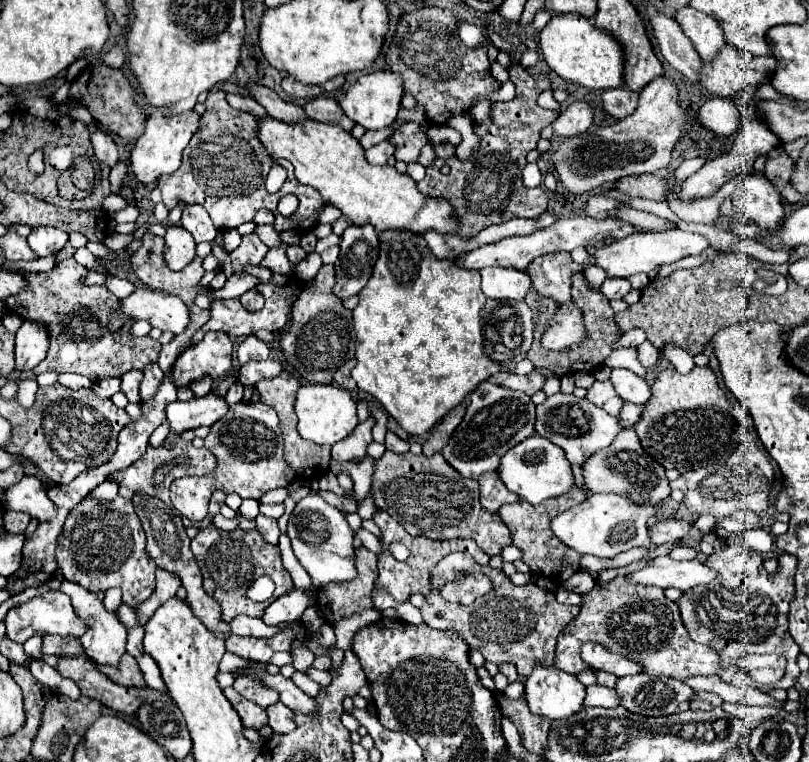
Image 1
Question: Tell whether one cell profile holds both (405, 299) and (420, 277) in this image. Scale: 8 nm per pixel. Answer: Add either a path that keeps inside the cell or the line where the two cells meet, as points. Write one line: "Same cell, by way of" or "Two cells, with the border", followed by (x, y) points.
Same cell, by way of (417, 290)

